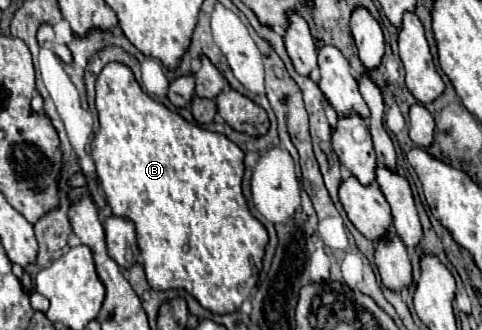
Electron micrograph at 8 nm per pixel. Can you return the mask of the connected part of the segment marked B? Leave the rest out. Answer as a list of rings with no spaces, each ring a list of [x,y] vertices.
[[[110,62],[100,72],[96,80],[96,108],[100,130],[92,140],[92,160],[100,188],[114,216],[134,222],[148,284],[160,292],[184,290],[212,314],[240,312],[242,302],[256,288],[268,246],[268,232],[250,214],[242,194],[244,152],[226,136],[200,130],[152,100],[126,64]]]

